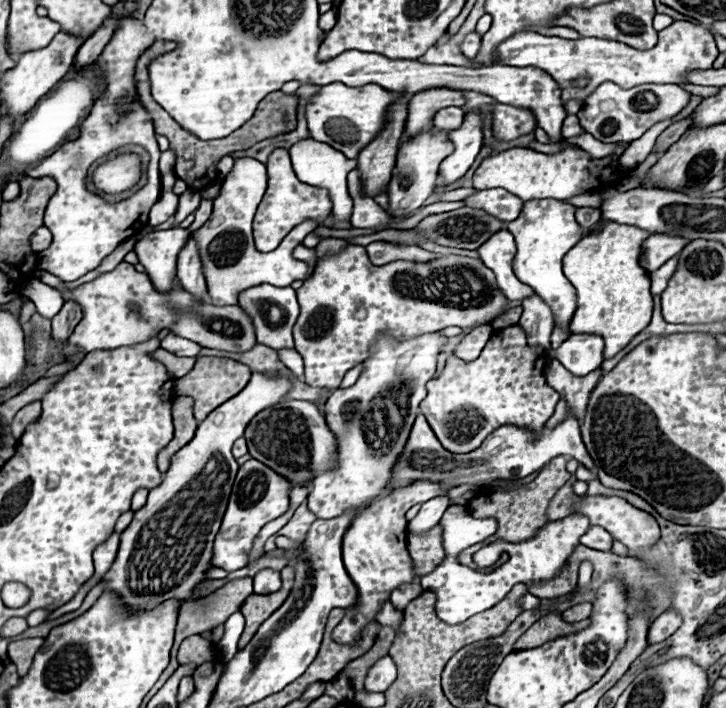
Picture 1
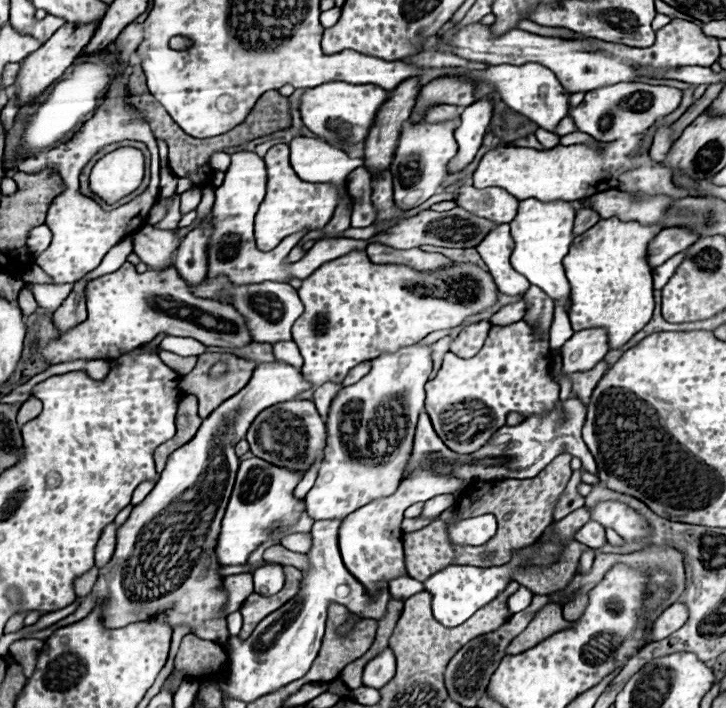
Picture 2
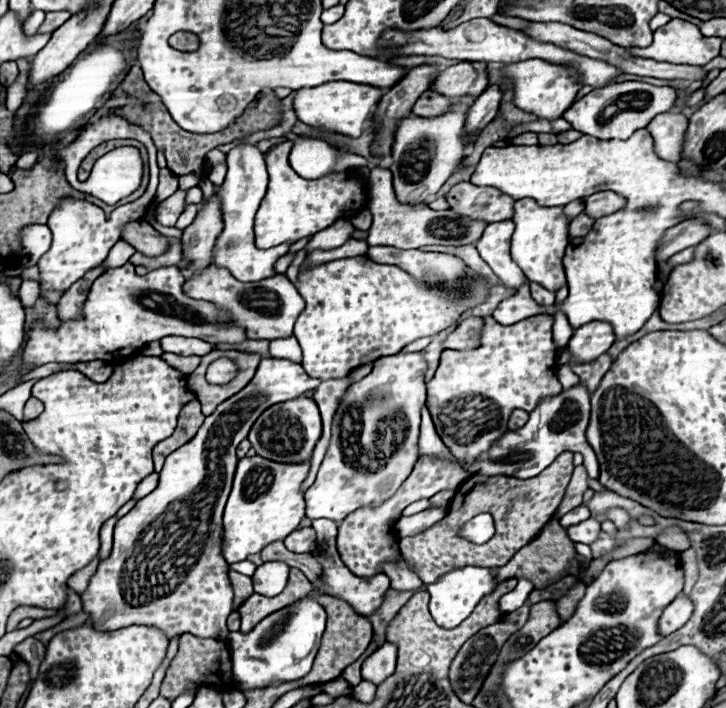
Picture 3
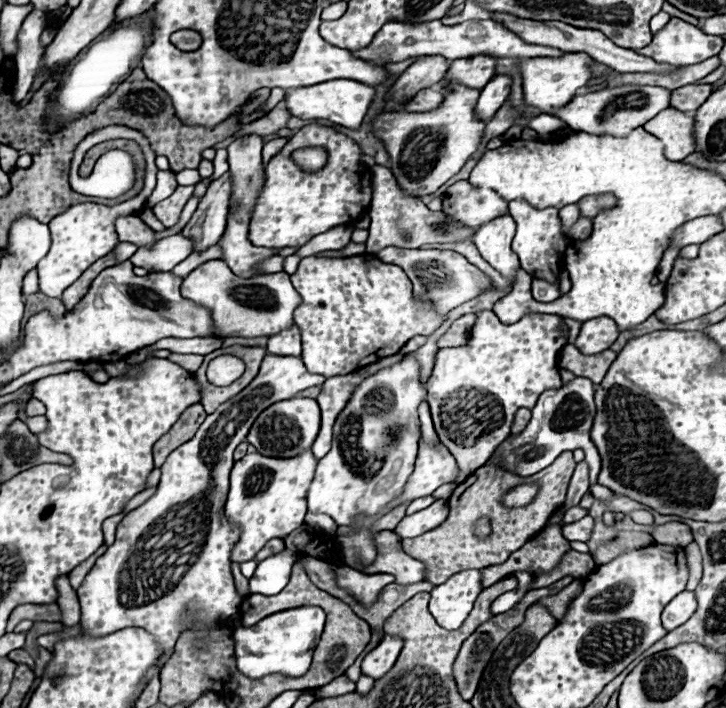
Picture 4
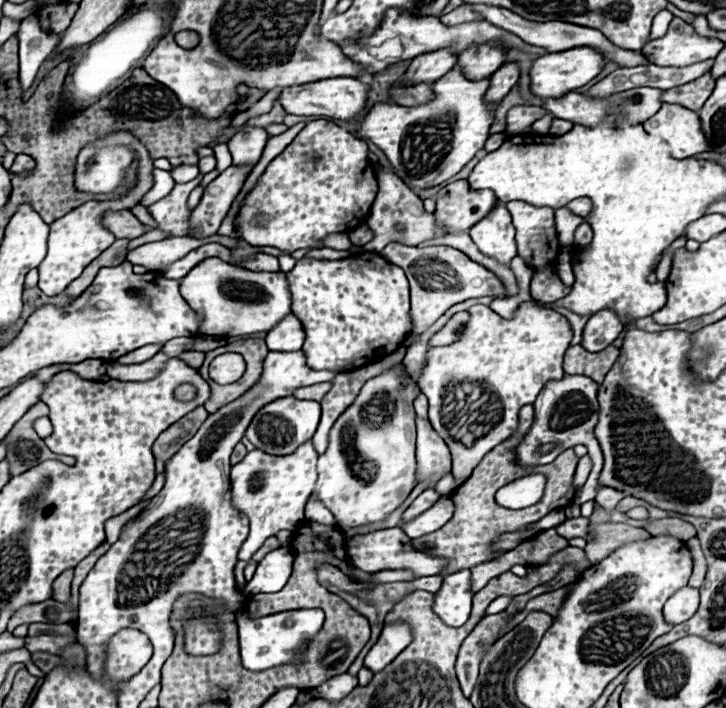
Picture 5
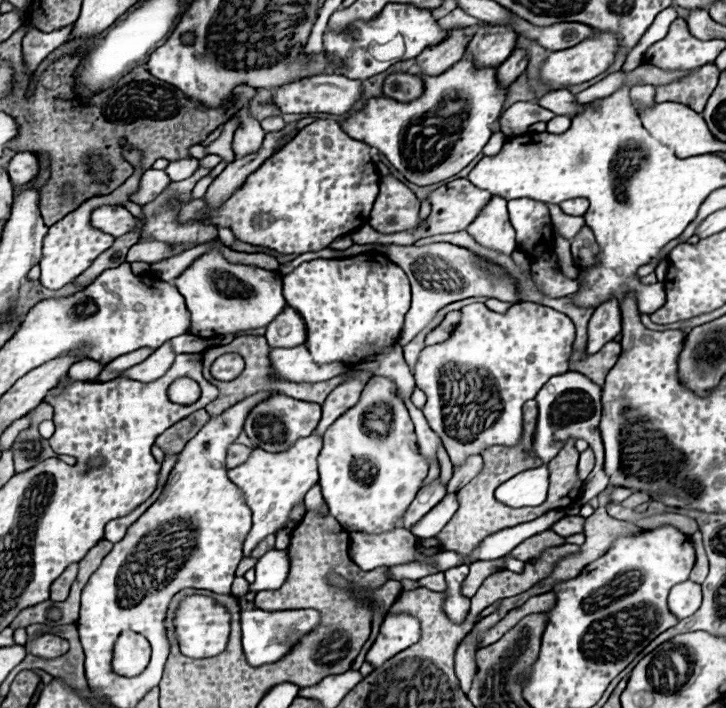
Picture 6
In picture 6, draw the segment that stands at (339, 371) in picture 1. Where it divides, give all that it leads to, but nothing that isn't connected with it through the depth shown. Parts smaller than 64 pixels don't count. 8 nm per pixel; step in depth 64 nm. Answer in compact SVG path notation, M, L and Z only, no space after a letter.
M364 252L346 260L316 258L302 262L282 278L284 298L306 322L306 346L316 364L354 364L376 348L392 346L410 308L406 274L380 252Z

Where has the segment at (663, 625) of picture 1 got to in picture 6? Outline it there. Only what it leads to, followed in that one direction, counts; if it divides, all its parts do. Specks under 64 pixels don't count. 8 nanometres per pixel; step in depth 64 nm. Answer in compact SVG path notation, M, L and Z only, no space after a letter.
M686 580L682 584L676 584L670 590L668 604L670 604L670 610L680 620L692 616L700 608L700 604L702 604L702 588L700 588L700 584L692 582L692 580Z

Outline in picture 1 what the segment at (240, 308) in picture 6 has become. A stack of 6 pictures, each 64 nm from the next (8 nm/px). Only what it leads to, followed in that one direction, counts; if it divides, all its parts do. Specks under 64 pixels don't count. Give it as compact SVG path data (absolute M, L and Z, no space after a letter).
M260 284L256 288L246 288L244 292L238 294L238 306L244 308L244 312L252 318L258 344L266 344L274 350L294 348L292 326L296 324L296 318L300 314L294 288L276 288L272 284Z

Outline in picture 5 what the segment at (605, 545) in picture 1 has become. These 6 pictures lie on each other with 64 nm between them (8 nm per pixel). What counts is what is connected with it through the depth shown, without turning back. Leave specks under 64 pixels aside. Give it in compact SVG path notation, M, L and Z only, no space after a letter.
M580 516L580 518L568 518L562 524L556 526L556 532L564 538L586 538L588 534L588 524L590 520Z

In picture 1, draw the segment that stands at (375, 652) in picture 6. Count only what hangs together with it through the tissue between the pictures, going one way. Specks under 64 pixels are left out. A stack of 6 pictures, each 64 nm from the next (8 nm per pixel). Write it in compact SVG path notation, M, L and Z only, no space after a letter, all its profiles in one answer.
M384 656L376 664L372 664L372 668L368 670L366 690L368 692L384 692L388 688L388 684L392 684L394 680L396 680L394 660L390 656Z

